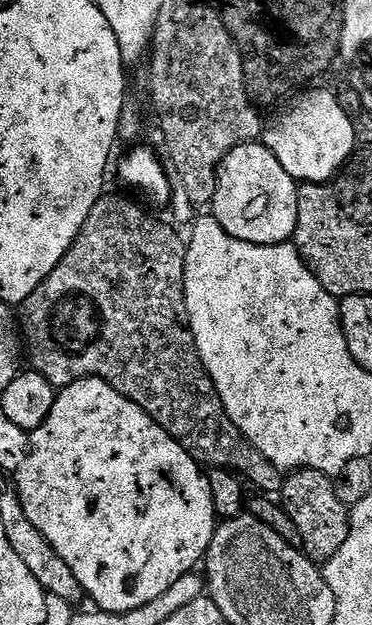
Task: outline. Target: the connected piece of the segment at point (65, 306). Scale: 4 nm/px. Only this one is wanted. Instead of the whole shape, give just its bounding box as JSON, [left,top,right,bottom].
[19,195,283,495]

